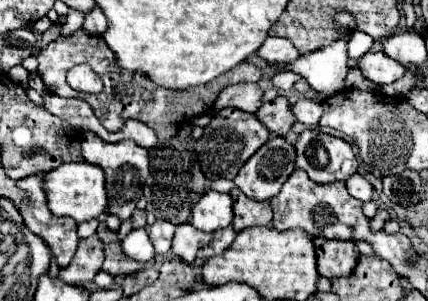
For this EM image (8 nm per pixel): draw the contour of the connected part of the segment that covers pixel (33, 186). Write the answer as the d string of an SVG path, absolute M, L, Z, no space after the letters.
M41 176L21 178L17 186L27 192L27 202L19 206L25 226L45 240L59 268L65 268L77 250L77 222L73 218L57 218L49 212Z

